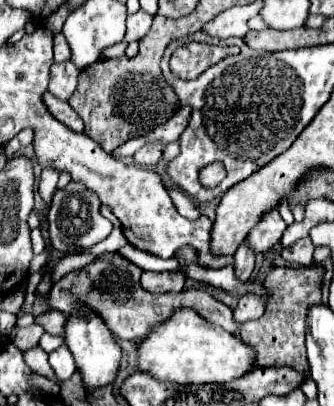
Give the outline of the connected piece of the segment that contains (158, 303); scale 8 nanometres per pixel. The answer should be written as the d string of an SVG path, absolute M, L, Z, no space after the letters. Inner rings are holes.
M116 252L114 254L102 254L94 264L82 268L82 270L76 270L76 272L70 272L66 274L62 280L58 280L48 296L38 296L34 306L36 306L36 314L42 314L46 312L48 308L56 308L60 312L64 312L66 316L74 310L74 306L78 306L78 302L82 306L90 306L92 310L96 310L96 314L100 314L108 328L114 332L116 338L120 340L142 340L148 336L148 332L158 326L160 322L166 322L174 310L178 308L192 308L196 310L204 320L216 324L216 326L222 326L224 330L228 330L230 334L236 334L238 332L238 324L232 320L232 310L216 300L214 296L210 296L208 292L204 290L182 290L178 294L150 294L146 290L142 290L140 286L140 274L142 270L134 264L130 264L128 260L124 260L122 256L118 256Z

